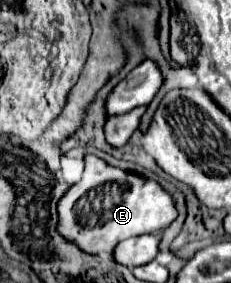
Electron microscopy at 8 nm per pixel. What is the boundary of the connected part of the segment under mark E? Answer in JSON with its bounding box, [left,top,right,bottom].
[60,155,178,255]

